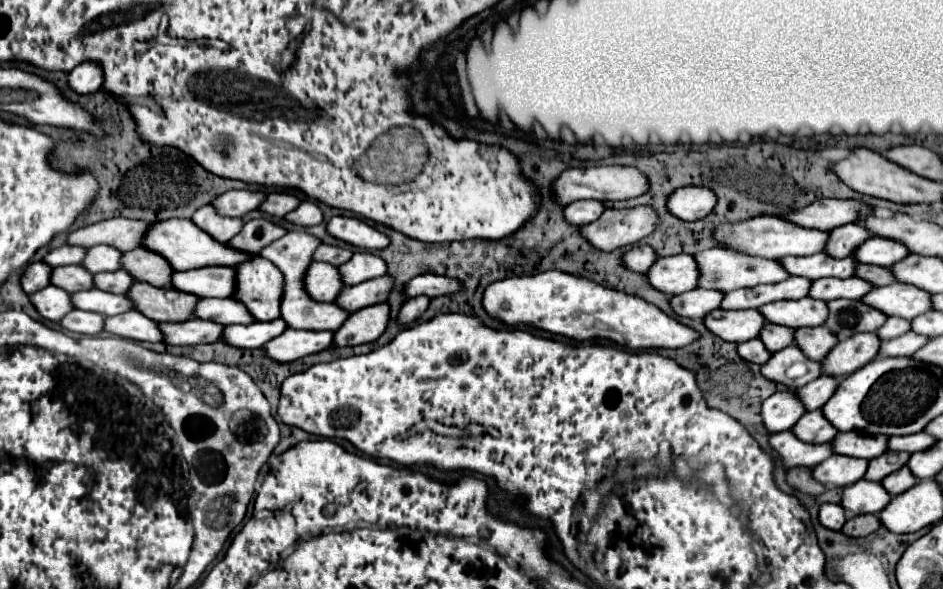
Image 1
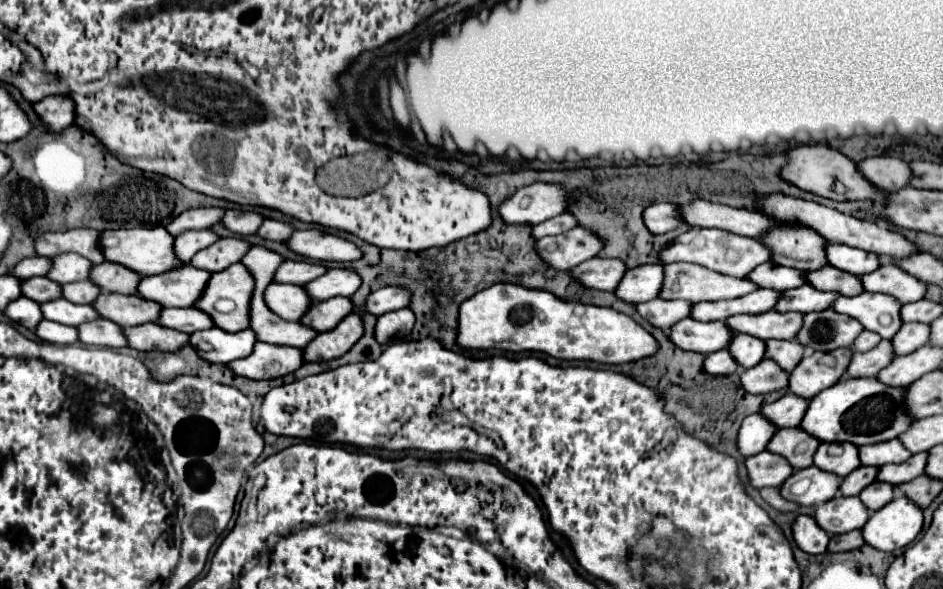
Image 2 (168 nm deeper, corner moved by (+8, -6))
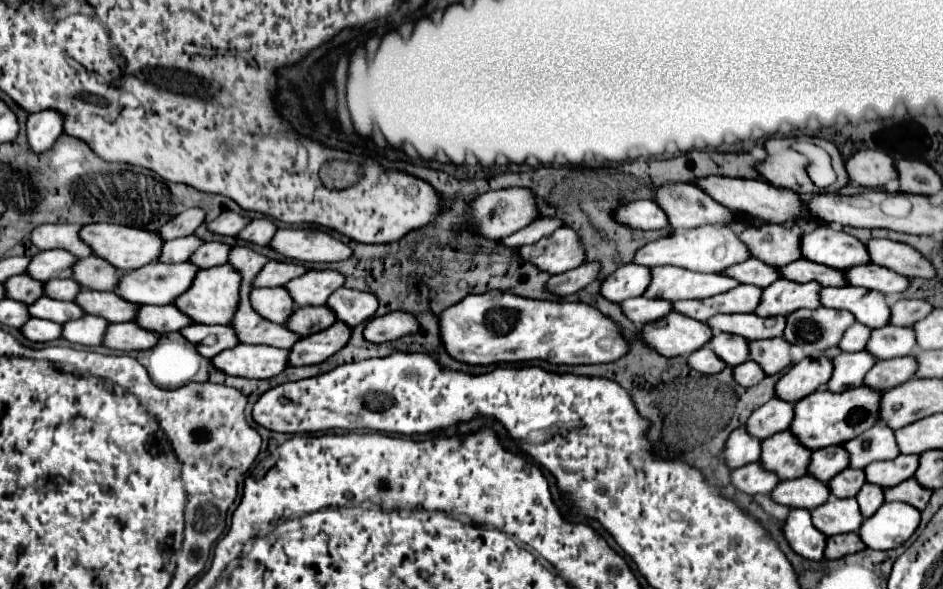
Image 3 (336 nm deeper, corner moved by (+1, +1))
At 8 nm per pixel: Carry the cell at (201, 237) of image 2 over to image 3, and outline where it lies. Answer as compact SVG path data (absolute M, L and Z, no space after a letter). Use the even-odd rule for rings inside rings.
M197 236L175 238L171 242L163 242L163 250L159 254L159 262L185 262L203 242Z

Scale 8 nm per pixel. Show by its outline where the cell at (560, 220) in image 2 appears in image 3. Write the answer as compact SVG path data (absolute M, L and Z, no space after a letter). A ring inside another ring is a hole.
M539 218L535 222L531 222L529 226L525 226L523 230L517 230L515 234L507 236L501 240L503 246L507 248L521 248L523 244L533 244L539 242L543 236L549 236L553 230L557 230L561 224L553 218Z

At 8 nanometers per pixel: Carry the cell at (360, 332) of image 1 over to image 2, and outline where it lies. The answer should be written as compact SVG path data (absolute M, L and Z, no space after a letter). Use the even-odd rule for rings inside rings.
M358 313L344 317L332 331L318 333L316 341L304 349L304 361L328 361L348 353L364 335L364 321Z

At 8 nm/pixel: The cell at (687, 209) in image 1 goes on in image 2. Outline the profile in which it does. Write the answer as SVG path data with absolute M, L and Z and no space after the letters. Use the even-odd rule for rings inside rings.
M654 203L646 207L644 211L644 223L652 233L668 233L672 229L678 229L684 221L676 217L676 207L674 203Z

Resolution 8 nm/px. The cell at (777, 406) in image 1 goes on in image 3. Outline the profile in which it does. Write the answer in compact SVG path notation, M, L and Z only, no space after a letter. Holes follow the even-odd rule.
M741 426L729 434L723 448L723 456L727 466L731 466L731 470L757 462L761 456L761 440L749 436L745 426Z

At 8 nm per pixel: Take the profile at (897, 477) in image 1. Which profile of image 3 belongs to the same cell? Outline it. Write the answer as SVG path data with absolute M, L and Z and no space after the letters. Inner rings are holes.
M863 484L863 488L859 490L859 494L855 496L859 510L863 514L863 518L869 518L877 512L877 508L883 504L883 488L875 486L875 484Z

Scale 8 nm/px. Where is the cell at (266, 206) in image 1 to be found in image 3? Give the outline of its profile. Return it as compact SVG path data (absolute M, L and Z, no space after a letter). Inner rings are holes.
M223 212L219 218L207 224L207 230L221 236L237 236L247 224L247 218L235 214L235 212Z

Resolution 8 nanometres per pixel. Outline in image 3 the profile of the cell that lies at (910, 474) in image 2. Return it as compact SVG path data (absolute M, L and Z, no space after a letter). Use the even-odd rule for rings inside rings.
M909 454L909 456L897 456L893 460L883 460L883 462L871 462L865 468L865 478L871 484L877 484L881 488L897 486L903 480L911 478L919 466L919 456Z

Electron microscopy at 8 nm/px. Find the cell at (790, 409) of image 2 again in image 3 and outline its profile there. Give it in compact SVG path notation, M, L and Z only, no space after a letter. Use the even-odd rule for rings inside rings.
M771 398L767 404L757 408L749 416L745 428L751 436L765 440L777 432L787 430L791 424L791 418L793 418L793 406L779 398Z

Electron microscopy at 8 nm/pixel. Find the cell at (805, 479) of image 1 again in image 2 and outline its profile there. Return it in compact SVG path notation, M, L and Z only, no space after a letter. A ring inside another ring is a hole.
M764 487L760 489L760 495L766 503L770 503L778 511L796 511L800 507L792 505L792 501L784 501L784 497L780 497L780 487Z

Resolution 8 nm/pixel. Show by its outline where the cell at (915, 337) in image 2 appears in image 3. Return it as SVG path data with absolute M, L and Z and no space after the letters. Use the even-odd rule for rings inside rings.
M883 326L871 330L871 338L865 346L865 350L877 360L909 356L913 348L915 348L913 328L899 328L899 326Z

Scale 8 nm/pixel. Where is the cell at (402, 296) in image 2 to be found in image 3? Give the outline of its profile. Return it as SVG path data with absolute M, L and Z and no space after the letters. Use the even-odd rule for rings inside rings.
M339 288L327 300L327 308L335 314L337 320L353 328L375 314L377 298L373 298L373 294L367 294L367 292Z

